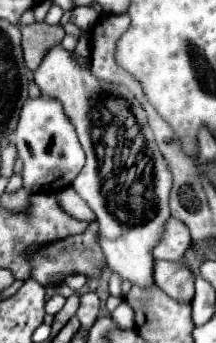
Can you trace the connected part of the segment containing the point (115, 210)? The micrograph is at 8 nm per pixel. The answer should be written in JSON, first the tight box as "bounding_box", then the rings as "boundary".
{"bounding_box":[34,46,172,286],"boundary":[[[56,46],[46,54],[44,62],[34,72],[34,82],[38,84],[42,94],[54,96],[62,102],[64,112],[74,124],[78,140],[86,152],[86,166],[70,186],[86,200],[86,204],[98,216],[98,244],[104,252],[106,266],[118,276],[130,280],[132,284],[150,286],[154,282],[152,280],[152,264],[154,264],[152,248],[160,240],[164,222],[170,218],[168,194],[170,194],[172,176],[154,142],[154,136],[146,122],[146,112],[142,110],[142,106],[138,104],[138,100],[132,96],[128,88],[96,80],[90,70],[84,70],[78,64],[74,64],[72,54],[66,52],[62,46]]]}

